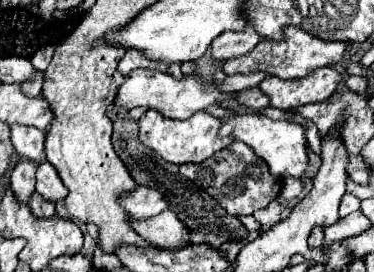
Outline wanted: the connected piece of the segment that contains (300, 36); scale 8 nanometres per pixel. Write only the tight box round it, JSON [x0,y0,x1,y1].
[220,25,348,79]

